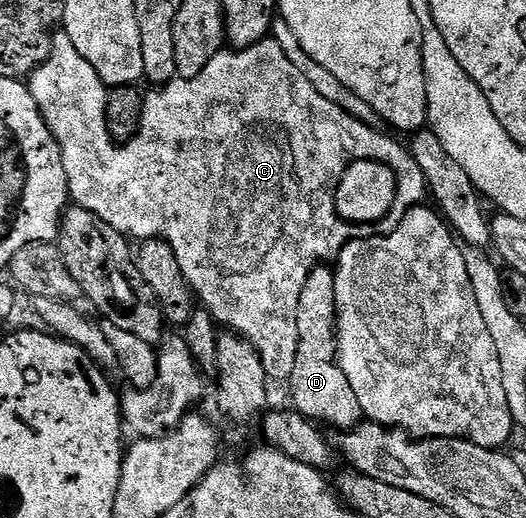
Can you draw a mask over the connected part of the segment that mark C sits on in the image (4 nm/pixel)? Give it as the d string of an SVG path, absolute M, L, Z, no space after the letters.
M55 33L48 60L44 60L44 64L37 66L34 73L29 75L28 85L42 118L58 141L69 201L100 216L104 224L112 224L112 228L125 234L127 239L160 238L169 244L172 252L176 252L176 260L180 260L180 272L184 272L186 283L190 285L197 301L209 310L219 327L247 338L254 345L256 352L260 352L267 379L273 381L275 378L276 381L285 383L292 376L292 368L296 368L296 312L300 308L300 292L304 292L304 280L308 280L311 270L337 259L339 252L358 238L383 238L386 234L391 234L413 206L423 205L428 194L424 172L420 172L420 164L416 164L409 149L403 143L401 146L396 139L381 134L378 128L356 120L356 116L344 112L344 108L332 104L332 100L324 100L324 96L320 96L316 88L312 88L308 76L304 76L304 72L300 72L300 68L296 68L296 64L292 64L288 56L284 56L284 48L280 48L280 44L276 44L272 36L264 37L251 46L223 49L222 53L208 60L200 76L176 77L151 89L154 91L147 93L144 98L142 129L125 144L116 145L106 127L108 87L99 82L98 73L94 71L92 64L88 64L88 60L84 60L84 56L76 52L76 44L72 44L66 33Z

